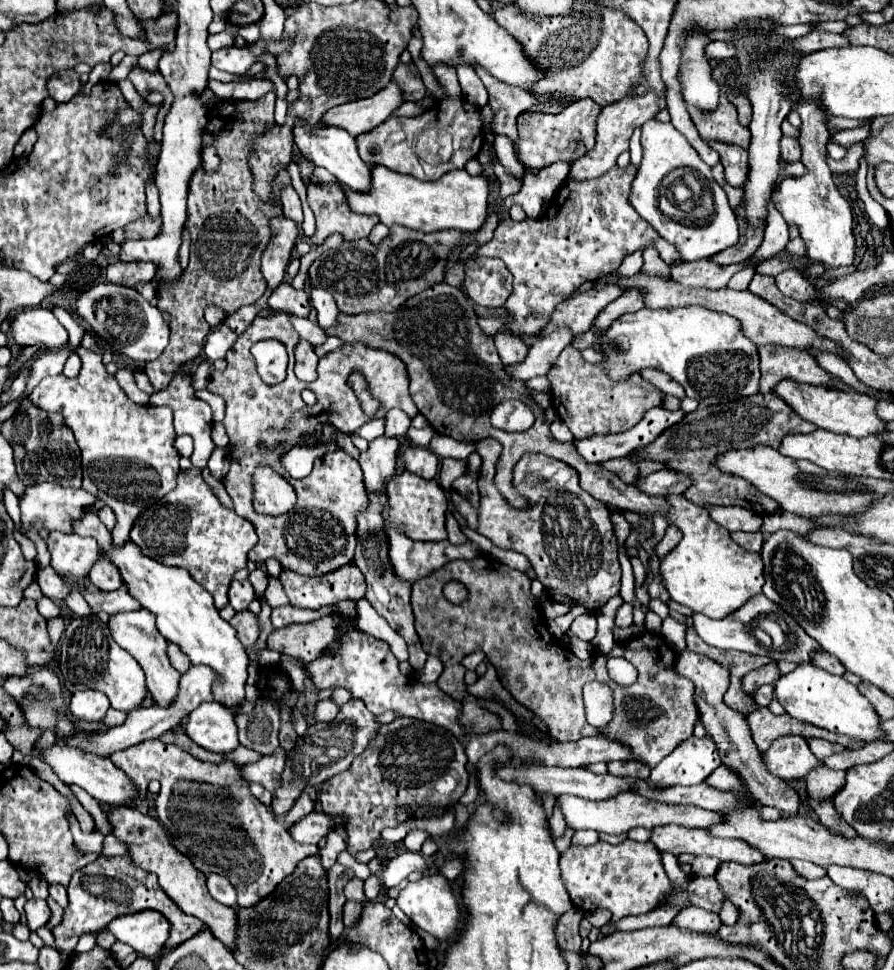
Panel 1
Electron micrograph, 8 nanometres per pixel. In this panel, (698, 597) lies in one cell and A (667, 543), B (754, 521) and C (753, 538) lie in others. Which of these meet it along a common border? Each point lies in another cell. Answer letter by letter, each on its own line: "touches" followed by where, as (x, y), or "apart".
A: touches (679, 541)
B: touches (716, 521)
C: touches (741, 545)

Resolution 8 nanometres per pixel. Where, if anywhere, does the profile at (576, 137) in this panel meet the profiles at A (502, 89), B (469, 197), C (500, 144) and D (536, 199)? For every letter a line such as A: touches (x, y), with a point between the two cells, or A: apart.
A: touches (518, 129)
B: apart
C: touches (520, 161)
D: touches (555, 161)

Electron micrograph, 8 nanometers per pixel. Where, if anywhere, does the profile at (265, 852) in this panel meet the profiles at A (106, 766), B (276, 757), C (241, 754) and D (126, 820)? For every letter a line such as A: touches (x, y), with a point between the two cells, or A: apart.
A: touches (126, 777)
B: touches (241, 777)
C: touches (232, 761)
D: touches (176, 848)

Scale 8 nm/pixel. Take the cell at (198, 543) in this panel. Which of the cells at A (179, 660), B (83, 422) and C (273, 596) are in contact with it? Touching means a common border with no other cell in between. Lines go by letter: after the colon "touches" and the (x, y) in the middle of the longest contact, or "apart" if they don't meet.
A: apart
B: touches (151, 504)
C: apart

